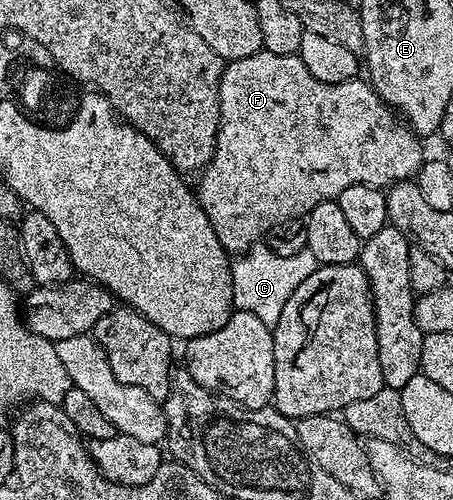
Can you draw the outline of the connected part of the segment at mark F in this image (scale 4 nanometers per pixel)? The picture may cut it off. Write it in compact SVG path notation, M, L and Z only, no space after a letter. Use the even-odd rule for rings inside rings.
M263 50L248 58L229 61L222 69L222 85L220 86L220 122L222 125L218 127L218 141L212 158L206 163L205 168L201 169L200 175L197 177L197 179L199 178L198 184L196 183L198 201L204 214L208 214L208 222L212 222L212 230L216 230L216 238L220 238L220 246L224 246L224 250L231 254L246 253L265 237L268 230L272 230L272 226L283 224L285 220L304 218L313 208L320 206L320 202L337 200L340 190L348 190L348 186L367 184L373 188L385 189L391 184L406 182L417 177L418 169L424 163L422 148L418 145L419 137L405 123L398 124L397 119L399 120L399 117L378 97L378 93L365 79L355 78L335 84L320 82L316 78L312 78L308 66L304 66L304 62L297 54L285 56Z

